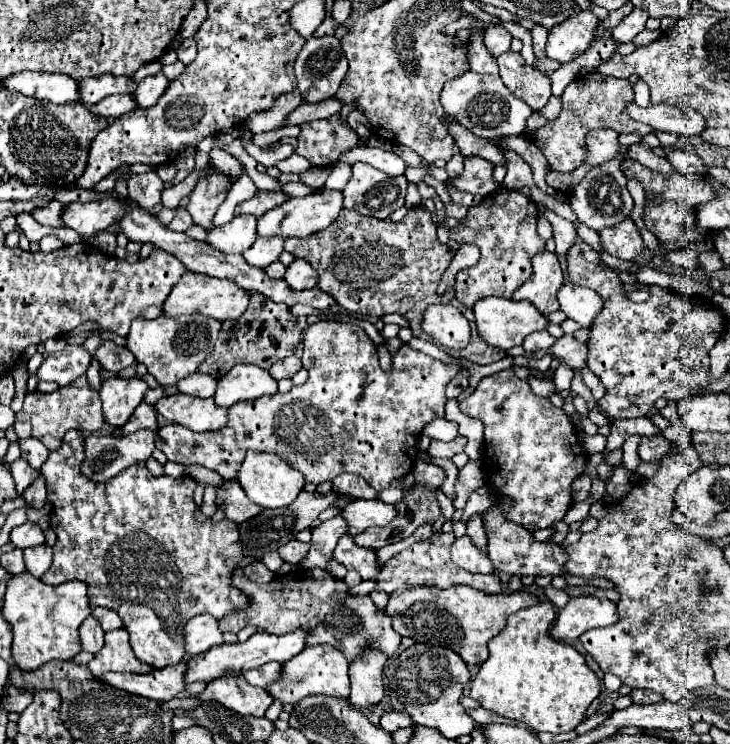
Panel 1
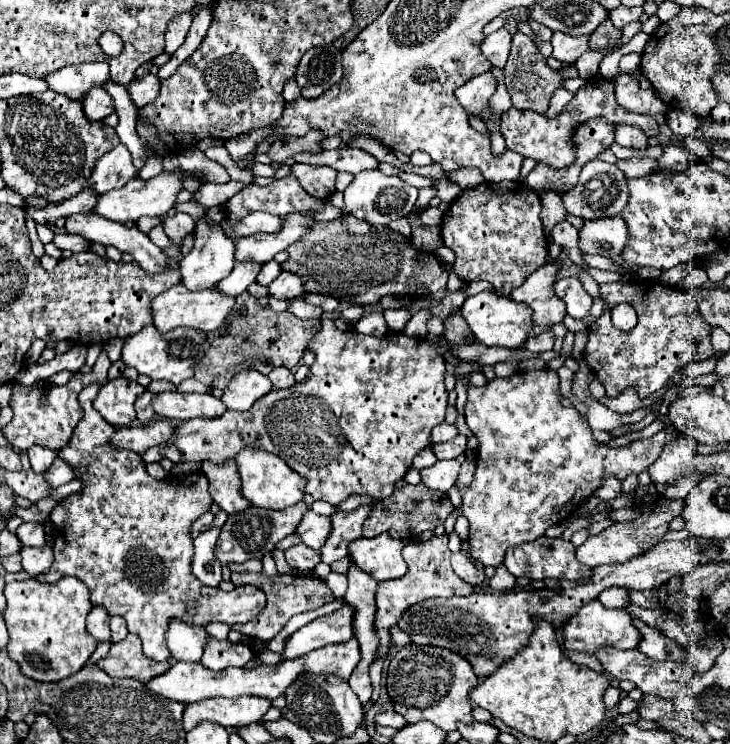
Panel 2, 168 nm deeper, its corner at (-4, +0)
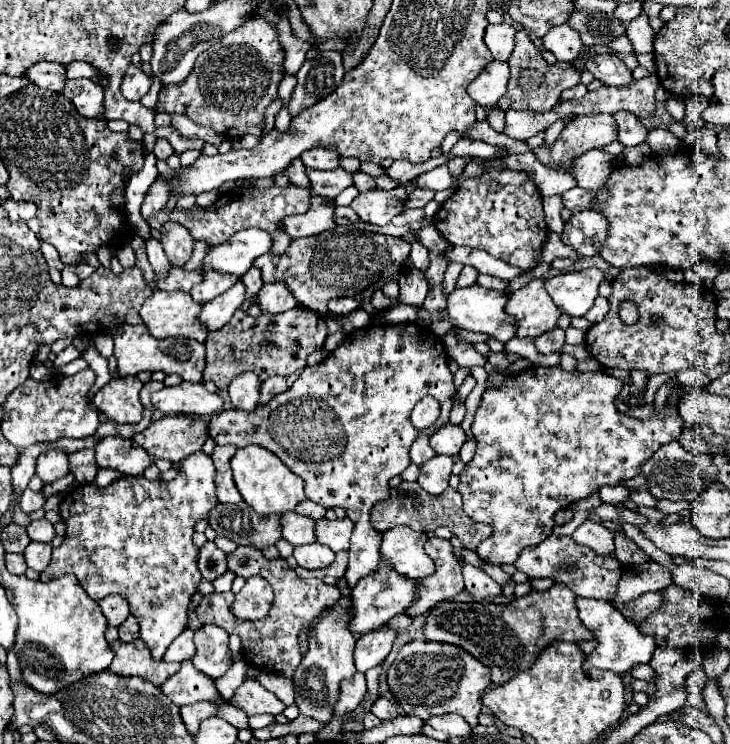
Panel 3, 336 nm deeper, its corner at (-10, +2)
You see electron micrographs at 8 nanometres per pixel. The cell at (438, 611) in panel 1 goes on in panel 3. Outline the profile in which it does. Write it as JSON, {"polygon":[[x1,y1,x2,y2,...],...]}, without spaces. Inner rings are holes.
{"polygon":[[554,583,552,585,552,589,550,591,546,591,546,599,544,599,544,595,542,593,536,593,536,591,532,591,532,593,528,593,526,597,522,597,522,599,516,599,516,601,512,601,510,605,506,605,506,603,454,603,454,601,444,601,444,603,440,603,436,609,432,609,430,611,430,615,428,615,428,621,426,621,426,625,424,625,424,635,426,635,426,639,428,641,444,641,444,643,454,643,454,645,458,645,458,647,462,647,462,649,466,649,470,655,474,655,478,661,482,661,486,667,490,667,492,669,492,683,496,683,496,685,502,685,502,683,506,683,508,679,512,679,512,677,516,677,518,673,522,673,522,671,528,671,530,669,530,665,534,663,534,659,552,643,552,641,572,641,572,643,578,643,578,641,592,641,594,639,594,635,584,627,584,623,578,619,578,607,576,607,576,603,574,603,574,599,576,599,576,595,566,587,566,585,562,585,562,583]]}

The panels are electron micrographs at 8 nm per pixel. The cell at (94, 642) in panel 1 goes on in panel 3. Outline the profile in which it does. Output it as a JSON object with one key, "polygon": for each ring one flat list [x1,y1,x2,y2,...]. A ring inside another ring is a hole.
{"polygon":[[108,595,108,597,100,599,98,605,100,605,104,617,108,619,108,623,114,625,114,627,118,627,120,623,124,623,126,617,130,615,128,601,124,597,120,597,120,595]]}

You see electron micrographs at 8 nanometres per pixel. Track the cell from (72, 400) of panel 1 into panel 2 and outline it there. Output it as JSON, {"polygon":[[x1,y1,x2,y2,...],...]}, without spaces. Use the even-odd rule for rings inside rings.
{"polygon":[[102,349,92,373,74,373,72,379,62,387,54,387,54,385,22,387,22,385,14,385,14,395,12,395,12,401,10,401,10,407,14,409,14,417,2,429,2,435,6,437,6,441,10,445,22,449,22,451,32,447,32,445,44,445,44,447,50,447,54,451,60,451,62,447,66,447,74,427,84,417,84,411,78,403,78,393,82,391,82,387,92,385,92,383,104,385,108,381,106,379,108,367,110,367,110,359,108,359,106,351]]}

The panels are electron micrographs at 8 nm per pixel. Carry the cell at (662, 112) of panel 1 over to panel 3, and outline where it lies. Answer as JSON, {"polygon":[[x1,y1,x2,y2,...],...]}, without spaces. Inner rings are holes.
{"polygon":[[582,51,578,57,584,57,584,67,604,85,620,87,632,83,632,71,616,55,586,55]]}

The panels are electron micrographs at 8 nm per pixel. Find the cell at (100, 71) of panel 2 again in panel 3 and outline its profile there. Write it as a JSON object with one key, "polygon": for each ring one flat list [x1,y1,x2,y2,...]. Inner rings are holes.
{"polygon":[[40,61,40,63,32,65,32,67,28,67,24,77,30,83,34,83,36,87,50,89,50,91,56,91,56,93,60,93,64,89,64,83,66,83,64,65,48,63,48,61]]}

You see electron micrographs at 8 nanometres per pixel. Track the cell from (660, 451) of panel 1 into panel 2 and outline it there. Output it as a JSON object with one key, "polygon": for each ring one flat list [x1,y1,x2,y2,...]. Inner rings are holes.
{"polygon":[[678,437,664,445,660,457,650,465,648,473,654,483,672,483,674,479,682,477,688,463,696,457,696,443,690,437]]}

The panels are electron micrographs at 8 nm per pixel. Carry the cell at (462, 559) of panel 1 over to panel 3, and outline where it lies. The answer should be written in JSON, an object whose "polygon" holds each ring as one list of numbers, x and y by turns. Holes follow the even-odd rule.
{"polygon":[[462,565,464,573,464,591,470,593,476,601,494,601,498,595,502,595,502,587,492,581,482,569,476,569,472,565]]}

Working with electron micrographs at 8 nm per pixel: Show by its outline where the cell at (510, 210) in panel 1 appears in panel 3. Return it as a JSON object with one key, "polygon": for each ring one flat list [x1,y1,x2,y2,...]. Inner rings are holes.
{"polygon":[[506,167,484,169,482,177,460,183,454,195,444,201,432,217,432,223,450,245,482,249,496,259,522,269,536,265,542,243,548,235,538,187,524,171,512,171]]}

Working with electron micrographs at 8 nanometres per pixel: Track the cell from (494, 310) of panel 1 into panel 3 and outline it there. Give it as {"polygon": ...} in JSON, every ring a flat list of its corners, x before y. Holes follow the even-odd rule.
{"polygon":[[478,283,470,285,470,287,464,287,464,289,456,289,448,295,448,315,450,319,443,320,441,322,432,322,431,331,434,335,442,337,449,330,450,327,462,327,466,331,476,331,476,333,486,333,502,343,506,343,508,339,514,337,516,333,516,321,510,319,510,315,506,313,506,293,500,293,500,291,490,291]]}

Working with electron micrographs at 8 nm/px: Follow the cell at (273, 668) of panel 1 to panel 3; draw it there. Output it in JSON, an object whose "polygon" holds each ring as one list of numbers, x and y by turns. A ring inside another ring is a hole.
{"polygon":[[202,625,194,631,194,645,196,655,192,657,192,663,208,677,218,679,232,665,228,651,228,633,224,629,216,625]]}

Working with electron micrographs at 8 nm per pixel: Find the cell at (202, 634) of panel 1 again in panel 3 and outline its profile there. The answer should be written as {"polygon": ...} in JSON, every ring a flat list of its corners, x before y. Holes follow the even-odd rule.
{"polygon":[[184,629,174,641,172,645,166,649,164,653,164,661,176,661,176,663,182,663,184,659,192,659,194,655,194,631,192,629]]}

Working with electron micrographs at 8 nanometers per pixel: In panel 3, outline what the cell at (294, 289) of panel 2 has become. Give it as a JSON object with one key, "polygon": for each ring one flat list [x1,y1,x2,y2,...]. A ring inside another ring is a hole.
{"polygon":[[268,283,258,291,256,305,264,311,264,315,278,315,282,311,296,307,298,303,284,283]]}

